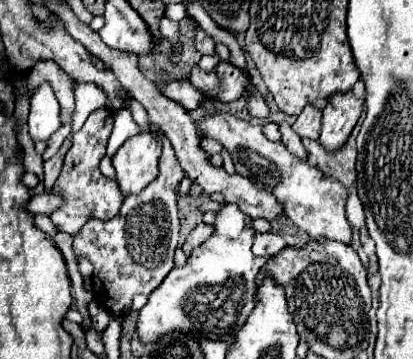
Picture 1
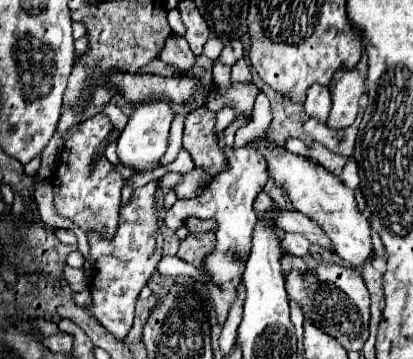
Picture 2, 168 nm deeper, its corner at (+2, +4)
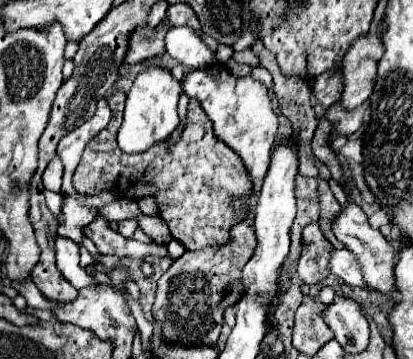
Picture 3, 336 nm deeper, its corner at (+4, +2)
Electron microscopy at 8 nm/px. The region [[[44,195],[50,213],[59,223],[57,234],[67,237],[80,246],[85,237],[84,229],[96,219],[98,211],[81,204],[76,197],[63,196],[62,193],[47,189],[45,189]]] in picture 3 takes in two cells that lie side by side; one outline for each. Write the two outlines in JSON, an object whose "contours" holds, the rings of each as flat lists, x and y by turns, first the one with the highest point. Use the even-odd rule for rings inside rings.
{"contours":[[[45,189,44,195,45,195,44,200,46,201,47,207,51,211,50,213,54,215,54,218,58,223,62,223,62,219,64,219,64,217,62,217,62,209,61,209,63,198,62,193,59,194,54,191,48,191,47,189]],[[63,196,61,207,64,219,58,224,57,234,80,246,85,237,84,229,96,219,98,211,81,204,76,197,67,196]]]}

